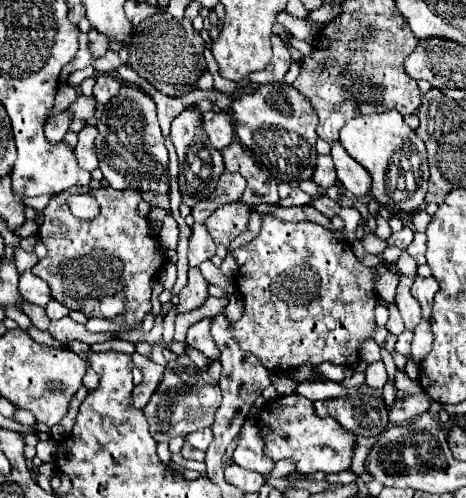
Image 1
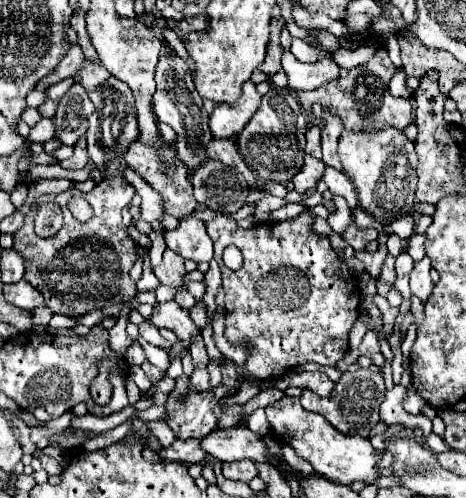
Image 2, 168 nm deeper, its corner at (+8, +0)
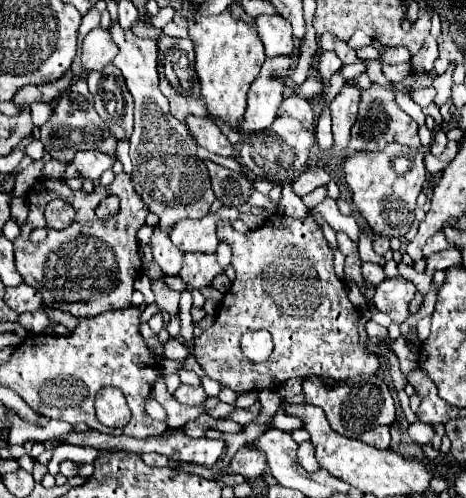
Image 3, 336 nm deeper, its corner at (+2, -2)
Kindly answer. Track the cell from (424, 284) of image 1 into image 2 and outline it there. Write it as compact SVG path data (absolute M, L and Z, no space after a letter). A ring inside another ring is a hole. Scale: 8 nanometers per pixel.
M424 257L420 263L414 263L414 269L410 273L410 289L412 295L426 301L432 295L434 283L430 279L430 259Z

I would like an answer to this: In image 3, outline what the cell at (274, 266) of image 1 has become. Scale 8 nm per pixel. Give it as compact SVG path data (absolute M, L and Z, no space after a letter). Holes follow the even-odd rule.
M272 215L262 227L248 233L238 233L230 223L222 221L218 225L218 237L232 247L232 265L236 269L236 279L220 303L222 309L218 309L214 325L204 329L204 333L194 341L194 357L210 379L236 393L246 393L274 389L292 377L304 379L310 375L320 375L342 381L356 375L374 375L378 371L378 357L364 349L360 343L356 327L360 315L350 303L344 283L334 273L334 253L324 239L322 227L312 217L294 219L286 215ZM258 329L270 331L274 341L274 351L266 363L252 363L240 353L240 337L246 331Z

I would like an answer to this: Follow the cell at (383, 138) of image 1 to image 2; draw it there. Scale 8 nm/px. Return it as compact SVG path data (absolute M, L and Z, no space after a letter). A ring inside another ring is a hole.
M384 127L378 131L344 129L344 135L340 135L338 143L344 173L356 187L360 207L376 221L396 221L400 217L406 217L414 207L416 189L418 157L414 151L414 143L394 127Z

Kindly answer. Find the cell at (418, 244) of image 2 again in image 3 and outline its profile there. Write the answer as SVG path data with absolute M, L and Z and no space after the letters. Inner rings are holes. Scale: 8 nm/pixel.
M438 231L434 237L430 237L430 241L426 241L422 251L424 251L424 257L430 257L430 253L438 253L444 249L448 249L448 241L446 241L446 235Z

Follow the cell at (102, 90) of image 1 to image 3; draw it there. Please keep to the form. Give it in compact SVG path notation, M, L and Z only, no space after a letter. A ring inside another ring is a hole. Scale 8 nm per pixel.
M96 27L82 41L82 65L88 71L98 71L108 65L118 53L118 47L110 41L108 29Z

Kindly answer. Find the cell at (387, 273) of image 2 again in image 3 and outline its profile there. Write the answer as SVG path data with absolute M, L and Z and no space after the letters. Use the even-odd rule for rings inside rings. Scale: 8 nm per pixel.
M394 277L394 279L384 279L374 293L374 303L376 307L386 313L394 323L402 325L408 315L410 315L410 301L416 293L416 287L402 279L402 277Z

